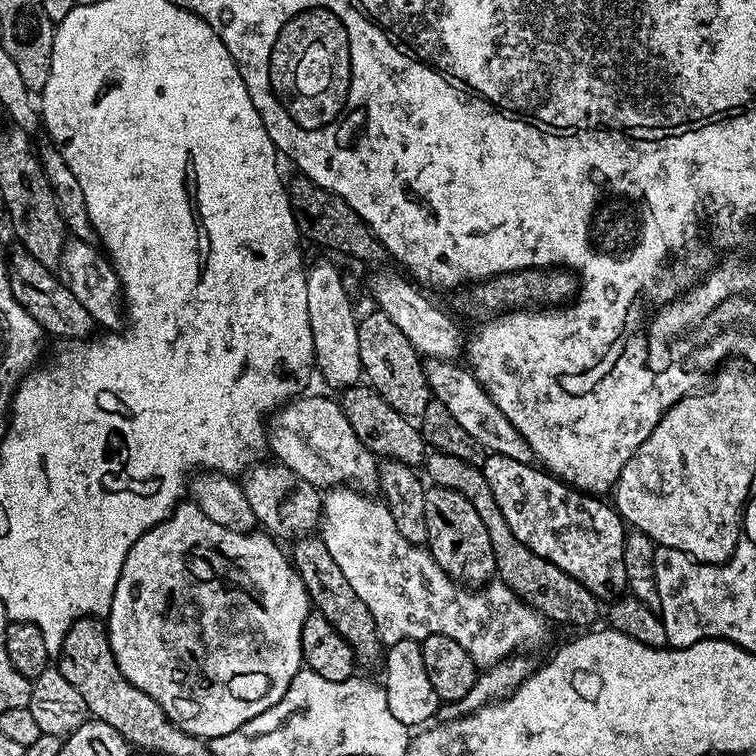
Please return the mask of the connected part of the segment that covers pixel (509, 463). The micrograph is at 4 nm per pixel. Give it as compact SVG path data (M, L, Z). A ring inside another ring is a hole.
M489 455L482 467L486 482L490 482L494 502L498 502L498 510L502 510L502 518L506 518L506 526L514 530L514 538L518 538L518 542L534 550L534 554L554 562L558 570L566 570L570 578L582 582L582 586L586 586L586 590L593 592L601 601L611 601L627 589L626 566L622 563L626 525L611 503L603 504L600 501L603 499L578 492L571 484L565 484L547 471L532 464L514 462L514 458Z

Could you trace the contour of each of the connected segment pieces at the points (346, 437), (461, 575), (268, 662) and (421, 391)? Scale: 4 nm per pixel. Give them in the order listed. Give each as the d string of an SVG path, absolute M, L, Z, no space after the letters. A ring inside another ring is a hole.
M301 395L293 398L287 404L281 404L266 420L266 444L279 463L285 464L294 474L306 478L306 482L319 490L328 490L333 486L355 486L365 494L372 494L378 488L378 460L370 449L359 441L347 415L340 408L340 401L328 396Z
M429 487L425 491L426 498L426 545L434 562L442 566L442 570L451 580L465 586L483 586L496 576L494 562L494 546L490 546L490 534L483 524L482 518L474 511L474 506L458 494L458 490Z
M181 502L172 509L171 516L160 524L155 524L134 546L130 546L130 554L126 554L126 562L122 562L122 574L118 578L118 586L114 590L112 609L106 617L108 641L112 647L114 658L122 670L122 674L138 690L150 694L158 706L162 706L164 713L175 722L183 732L192 736L211 738L230 734L230 730L238 730L250 718L258 718L270 706L274 706L286 694L290 682L302 668L302 626L306 622L310 611L308 591L304 588L302 578L292 567L291 559L275 544L277 541L271 535L261 534L253 530L249 533L230 530L214 518L202 514L197 504Z
M378 310L371 311L365 316L363 313L358 320L358 358L363 375L374 391L398 414L419 418L434 398L424 373L425 361L410 342L410 338L406 338L406 334L402 334L402 330L398 330L398 326L394 326L394 322L386 318L386 314Z

